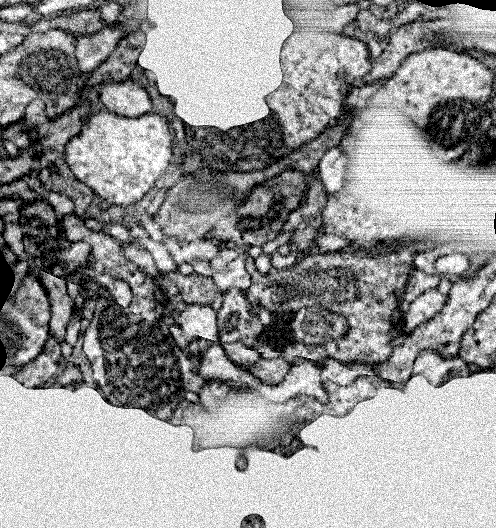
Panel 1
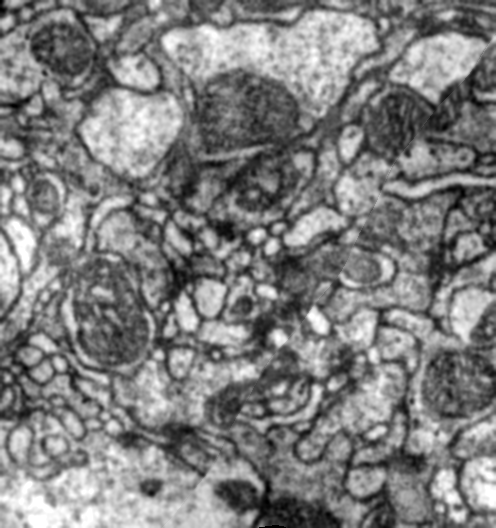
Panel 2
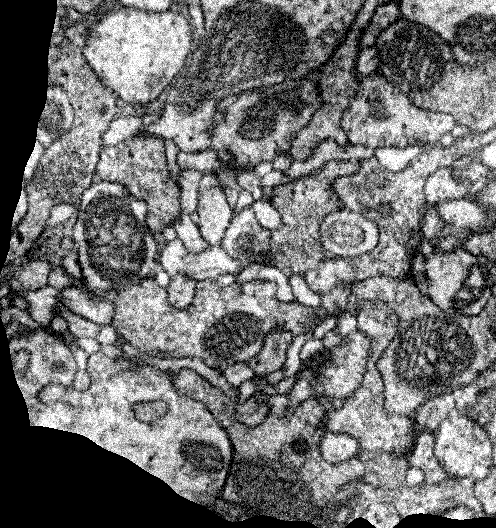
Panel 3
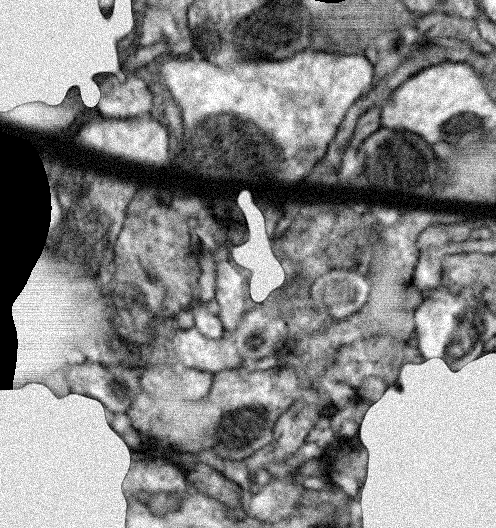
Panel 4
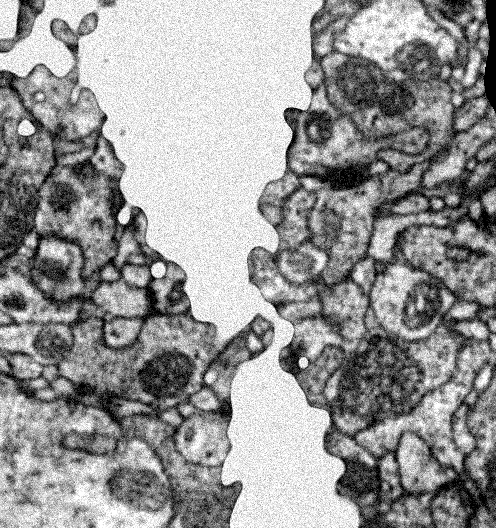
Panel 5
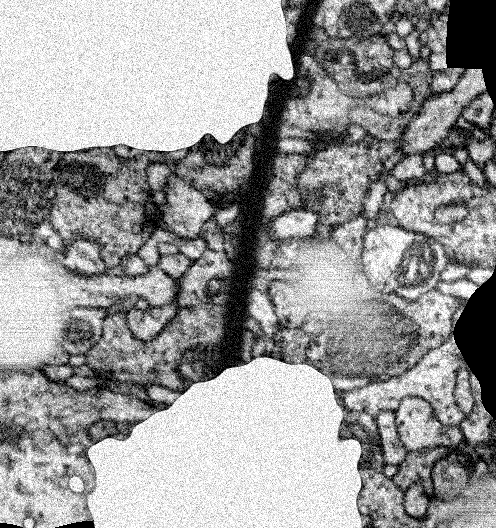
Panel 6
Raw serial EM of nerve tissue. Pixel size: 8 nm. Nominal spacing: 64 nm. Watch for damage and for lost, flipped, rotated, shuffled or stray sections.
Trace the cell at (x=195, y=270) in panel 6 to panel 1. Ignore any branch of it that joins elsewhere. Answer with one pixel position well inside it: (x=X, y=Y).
(x=237, y=321)

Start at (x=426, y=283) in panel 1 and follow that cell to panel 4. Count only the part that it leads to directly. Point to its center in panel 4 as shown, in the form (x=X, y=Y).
(x=435, y=237)

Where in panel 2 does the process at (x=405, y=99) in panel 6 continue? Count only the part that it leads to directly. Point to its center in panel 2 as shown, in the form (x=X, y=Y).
(x=371, y=186)

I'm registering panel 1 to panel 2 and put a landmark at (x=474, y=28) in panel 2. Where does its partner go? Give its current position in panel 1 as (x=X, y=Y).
(x=459, y=48)

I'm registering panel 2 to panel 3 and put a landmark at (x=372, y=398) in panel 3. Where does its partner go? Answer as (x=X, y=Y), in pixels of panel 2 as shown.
(x=397, y=431)

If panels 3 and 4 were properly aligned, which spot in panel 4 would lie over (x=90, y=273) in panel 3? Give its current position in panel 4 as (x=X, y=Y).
(x=109, y=356)

